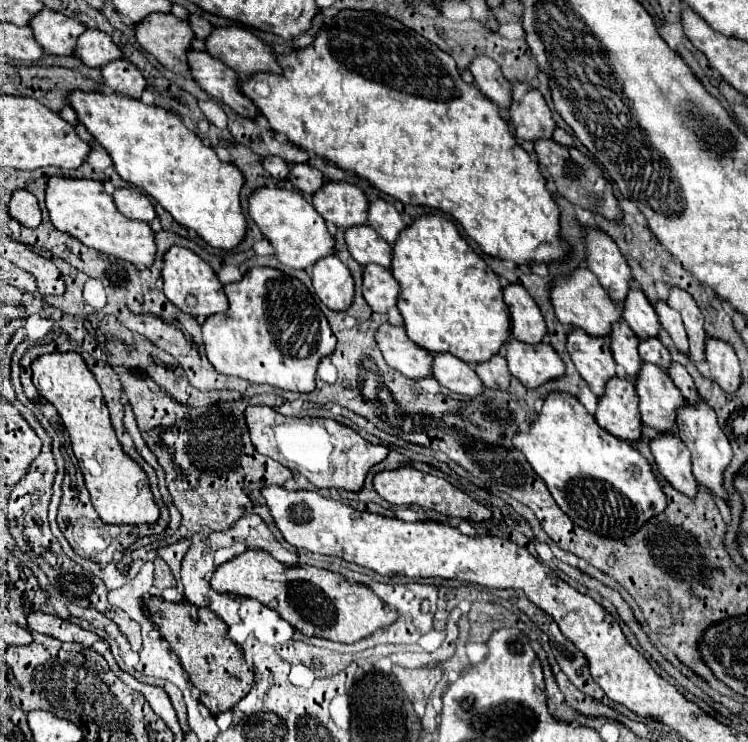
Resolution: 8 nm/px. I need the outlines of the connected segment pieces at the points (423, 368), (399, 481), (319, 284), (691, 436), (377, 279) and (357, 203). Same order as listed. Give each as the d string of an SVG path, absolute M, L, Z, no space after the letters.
M381 324L375 334L377 346L383 352L385 362L409 378L431 376L429 360L431 354L407 338L403 326Z
M397 468L397 470L377 472L373 476L373 488L383 500L387 500L389 504L395 504L395 506L399 506L399 504L413 506L413 504L417 504L417 506L421 506L425 510L435 510L435 512L441 512L445 516L457 516L457 518L467 520L467 522L483 522L483 520L491 518L489 508L485 508L477 500L469 498L465 492L457 490L447 480L425 474L425 472L419 472L419 470L413 470L413 468Z
M335 254L317 260L313 264L311 278L317 296L327 308L339 312L353 302L353 278Z
M699 396L697 404L689 404L685 402L681 406L681 410L677 412L677 424L675 424L675 434L683 440L683 444L689 448L691 458L693 458L693 474L697 478L697 482L705 488L709 488L711 492L715 492L717 496L721 496L725 500L725 488L723 488L723 470L727 468L729 460L731 460L731 446L727 436L723 434L723 430L717 424L717 416L715 410Z
M367 264L363 270L363 298L375 312L387 312L397 304L399 284L391 272L377 264Z
M325 182L313 194L315 210L339 228L365 224L367 198L363 190L351 182Z

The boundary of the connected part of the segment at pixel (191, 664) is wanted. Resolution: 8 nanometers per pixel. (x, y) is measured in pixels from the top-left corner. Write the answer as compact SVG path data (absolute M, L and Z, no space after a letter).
M153 596L147 600L147 618L159 628L161 636L179 656L183 670L189 674L191 684L201 692L201 702L211 714L217 716L227 712L247 696L253 686L253 672L249 670L239 646L225 638L227 624L209 608L197 608L189 602L171 604Z

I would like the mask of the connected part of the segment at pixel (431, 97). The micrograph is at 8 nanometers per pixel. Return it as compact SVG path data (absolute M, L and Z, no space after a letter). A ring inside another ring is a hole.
M341 10L329 24L325 24L325 28L319 30L319 34L315 36L311 46L301 48L301 50L293 50L291 54L279 54L279 56L275 56L275 60L283 70L281 74L273 74L273 72L253 74L247 80L241 80L239 90L269 120L269 126L275 132L285 134L287 140L293 142L295 146L301 146L307 152L315 152L317 156L329 160L331 164L337 164L341 170L353 172L359 178L365 178L371 186L375 186L377 190L381 190L401 202L423 204L423 206L431 206L431 208L437 208L437 210L451 214L465 228L465 232L481 246L481 250L489 256L507 258L507 260L513 260L515 264L523 266L523 264L529 264L531 260L549 264L551 260L561 260L567 254L567 246L559 238L559 210L555 206L555 200L551 198L551 192L545 186L539 164L531 158L531 154L527 154L517 144L507 122L499 116L497 106L489 98L485 98L473 84L467 84L461 80L459 70L455 66L455 60L447 52L437 48L433 42L429 42L427 38L417 34L415 30L403 26L399 20L393 20L385 14Z

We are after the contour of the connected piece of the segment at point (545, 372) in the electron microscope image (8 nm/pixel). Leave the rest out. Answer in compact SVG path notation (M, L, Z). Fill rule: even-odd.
M511 340L505 344L507 354L505 360L509 364L509 372L521 380L527 388L537 388L547 380L565 374L565 364L559 354L545 342L525 344L521 340Z

